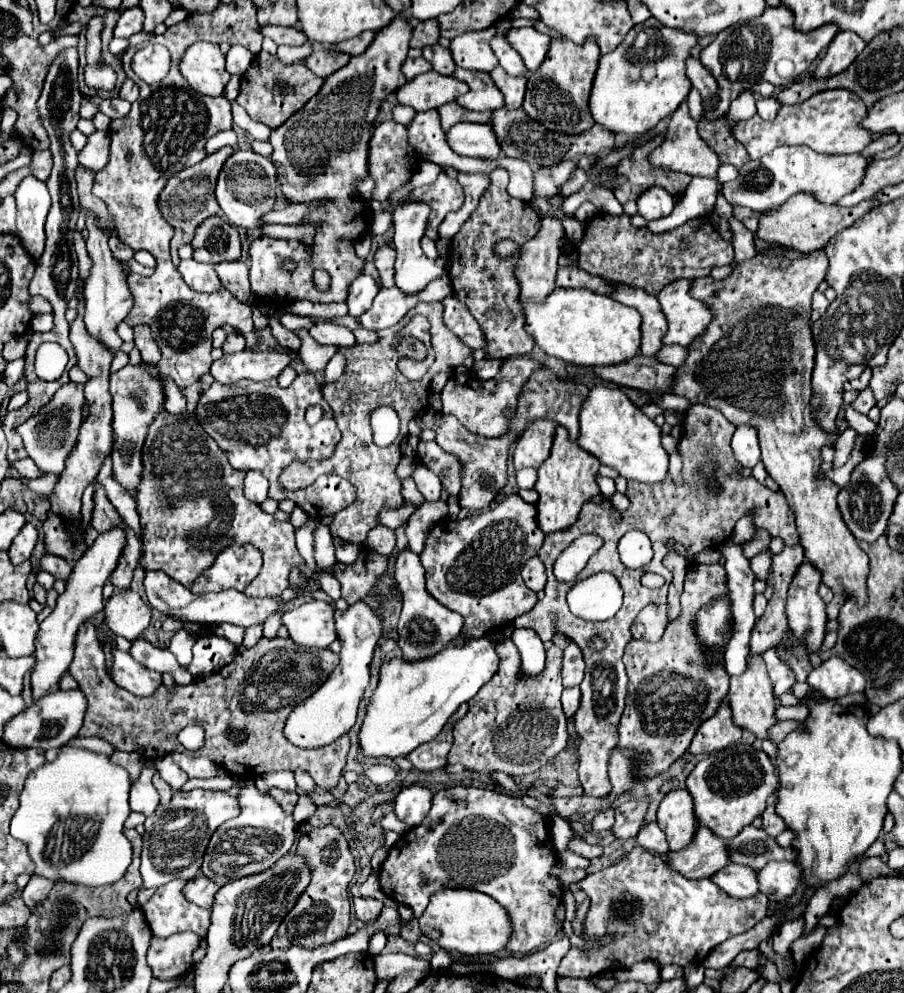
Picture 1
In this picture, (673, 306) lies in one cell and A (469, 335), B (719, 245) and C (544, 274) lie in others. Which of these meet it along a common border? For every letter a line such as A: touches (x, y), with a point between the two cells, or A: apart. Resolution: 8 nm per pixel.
A: apart
B: touches (672, 282)
C: apart

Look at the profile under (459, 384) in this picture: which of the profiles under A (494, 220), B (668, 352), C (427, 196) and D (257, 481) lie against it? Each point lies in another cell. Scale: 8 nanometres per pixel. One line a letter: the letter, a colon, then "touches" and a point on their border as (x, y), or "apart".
A: touches (516, 356)
B: apart
C: apart
D: apart

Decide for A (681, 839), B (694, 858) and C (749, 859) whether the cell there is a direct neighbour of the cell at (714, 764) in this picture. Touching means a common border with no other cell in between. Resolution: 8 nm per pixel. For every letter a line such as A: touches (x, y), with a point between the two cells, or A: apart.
A: touches (693, 806)
B: touches (712, 832)
C: touches (739, 833)

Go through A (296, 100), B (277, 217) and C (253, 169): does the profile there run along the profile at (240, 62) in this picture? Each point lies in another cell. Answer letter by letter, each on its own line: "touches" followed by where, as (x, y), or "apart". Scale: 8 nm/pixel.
A: touches (248, 66)
B: apart
C: apart

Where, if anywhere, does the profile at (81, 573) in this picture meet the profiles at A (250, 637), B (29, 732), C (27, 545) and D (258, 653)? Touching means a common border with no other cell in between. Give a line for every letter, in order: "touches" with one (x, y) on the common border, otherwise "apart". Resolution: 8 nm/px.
A: apart
B: touches (44, 695)
C: apart
D: touches (74, 646)

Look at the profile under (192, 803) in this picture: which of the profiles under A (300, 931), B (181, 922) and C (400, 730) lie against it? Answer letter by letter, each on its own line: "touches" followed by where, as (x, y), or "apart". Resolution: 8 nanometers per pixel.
A: apart
B: touches (171, 881)
C: apart

